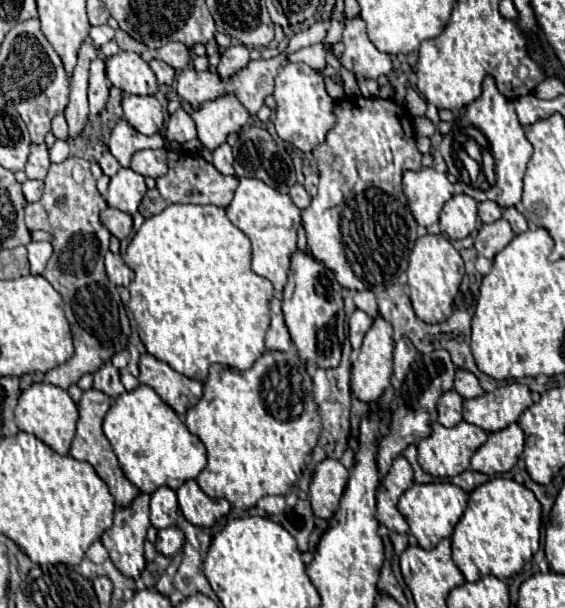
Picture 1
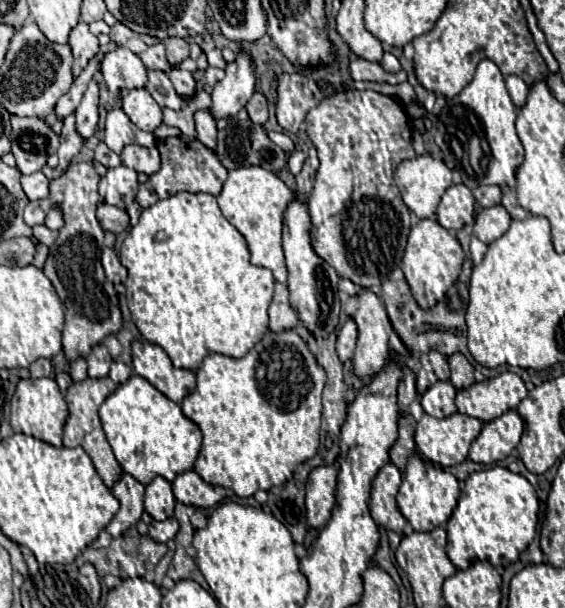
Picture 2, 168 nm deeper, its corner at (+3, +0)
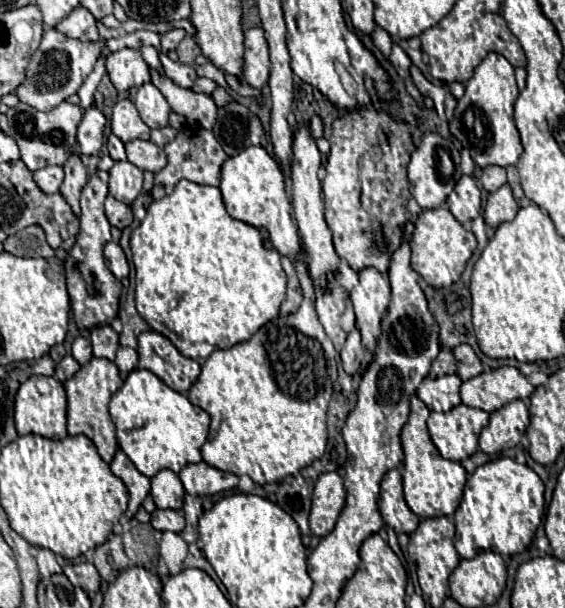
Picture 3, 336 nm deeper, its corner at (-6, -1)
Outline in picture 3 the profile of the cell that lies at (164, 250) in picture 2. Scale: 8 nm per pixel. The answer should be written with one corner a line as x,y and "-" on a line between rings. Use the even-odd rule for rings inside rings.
181,180
171,196
165,196
161,200
151,202
151,206
147,208
147,216
145,220
133,230
131,234
131,252
133,252
133,264
137,270
137,288
135,288
135,300
137,300
137,312
141,314
141,318
159,334
163,334
165,338
169,338
175,348
187,356
193,358
197,362
203,362
211,352
221,350
221,348
231,348
239,342
249,340
265,322
273,320
275,316
279,316
279,306
285,300
285,272
281,268
281,260
279,254
275,250
265,250
263,248
263,240
257,228
235,220
227,214
223,200
221,200
221,190
215,186
201,186
189,180

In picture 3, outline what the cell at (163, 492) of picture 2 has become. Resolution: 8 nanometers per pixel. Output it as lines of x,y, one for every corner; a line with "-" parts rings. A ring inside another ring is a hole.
161,470
157,476
151,478
151,496
157,508
161,510
179,510
183,506
185,488
179,476
171,470

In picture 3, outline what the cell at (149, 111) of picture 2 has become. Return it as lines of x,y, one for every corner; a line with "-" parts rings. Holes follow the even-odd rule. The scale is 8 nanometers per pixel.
143,84
137,92
135,98
135,106
139,110
141,120
149,126
149,128
165,128
171,108
165,100
165,96
153,86
153,84

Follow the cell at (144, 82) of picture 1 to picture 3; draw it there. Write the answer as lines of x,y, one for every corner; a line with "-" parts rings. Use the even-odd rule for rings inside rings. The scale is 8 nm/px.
123,48
119,52
113,52
105,60
105,66
107,66
107,74
109,74
113,86
119,92
127,92
129,88
137,88
137,86
151,82
149,66
141,58
139,50

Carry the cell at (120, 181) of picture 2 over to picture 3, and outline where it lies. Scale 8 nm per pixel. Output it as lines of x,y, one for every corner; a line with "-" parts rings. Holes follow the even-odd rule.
115,162
109,170
109,194
119,202
131,204
141,194
143,170
131,162

